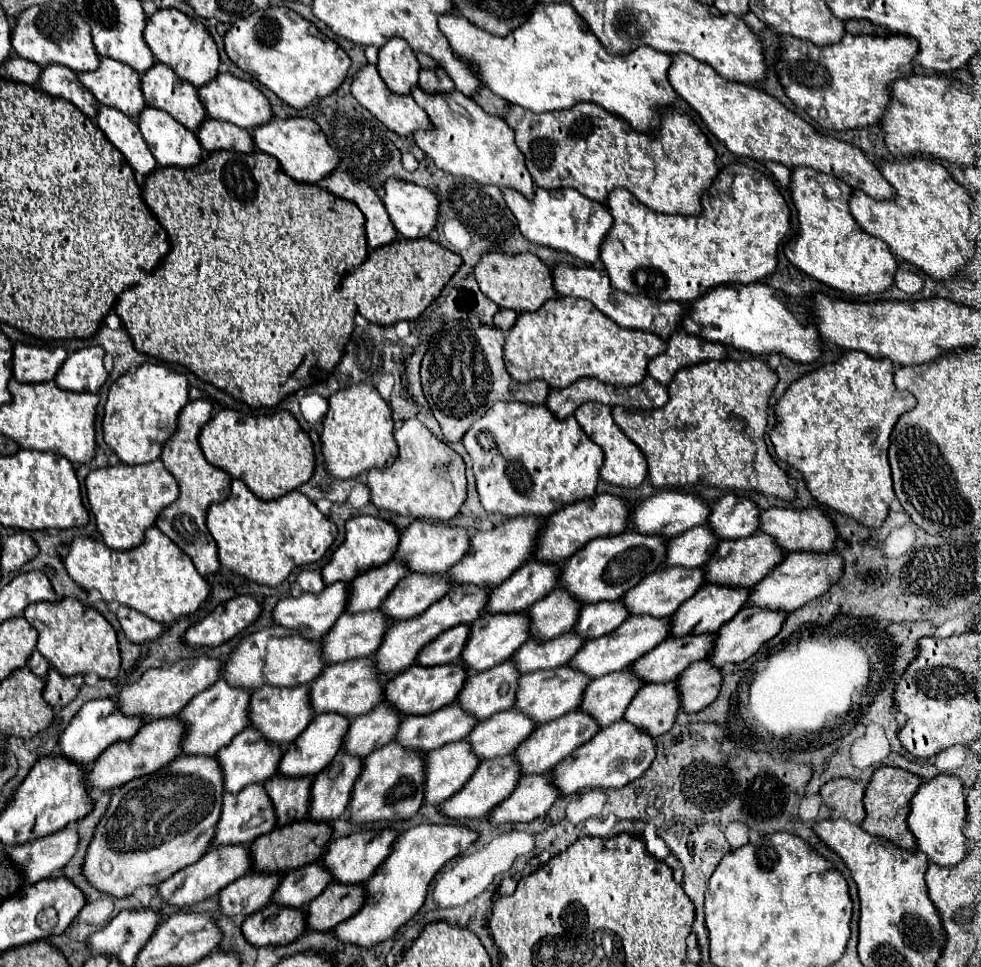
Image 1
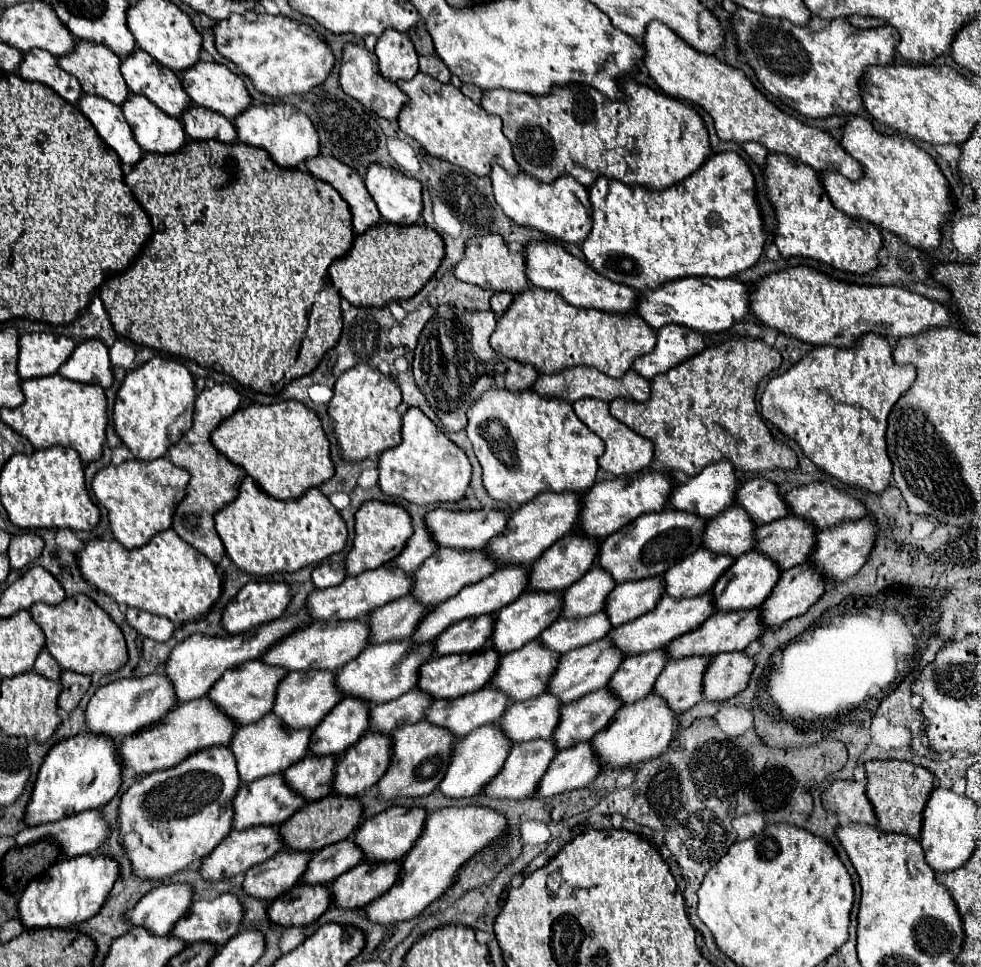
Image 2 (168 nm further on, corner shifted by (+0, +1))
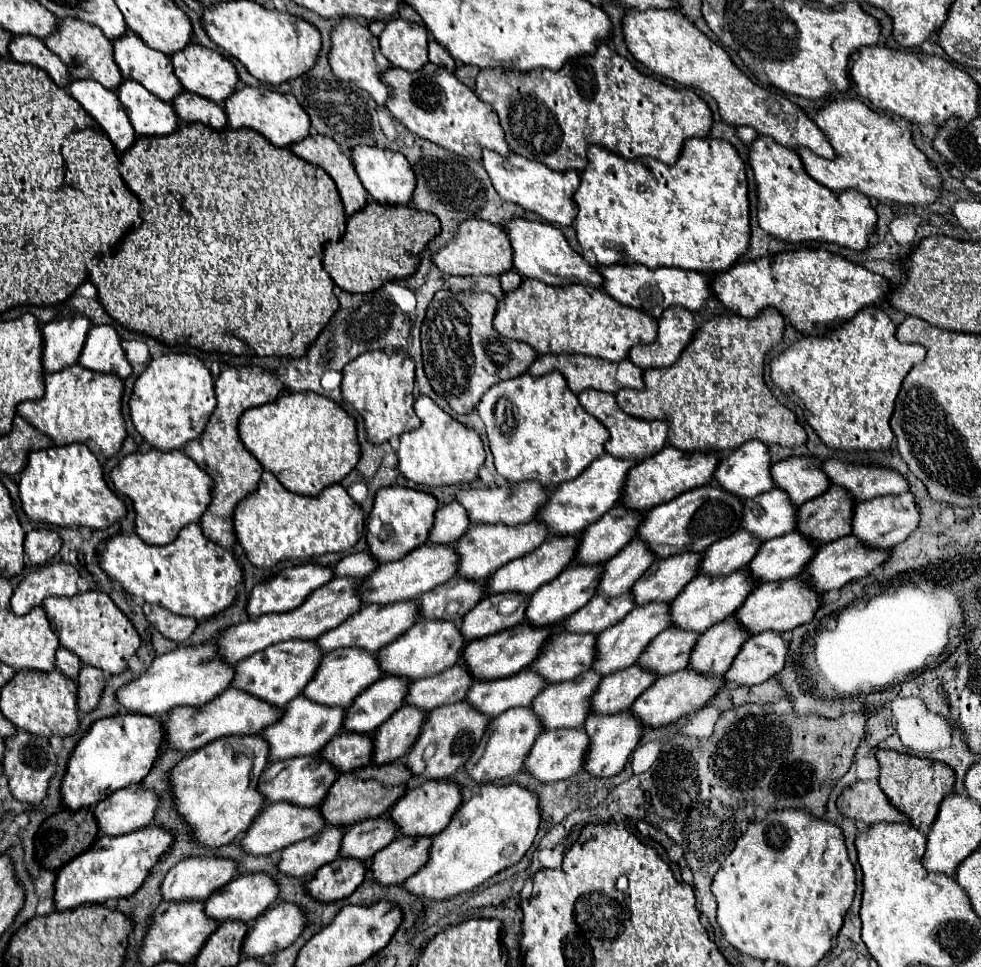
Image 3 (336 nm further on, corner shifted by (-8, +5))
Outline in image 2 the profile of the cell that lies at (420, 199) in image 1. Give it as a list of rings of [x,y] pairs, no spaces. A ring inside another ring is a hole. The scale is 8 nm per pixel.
[[[378,164],[368,168],[366,188],[378,204],[384,222],[412,226],[422,218],[422,184],[416,178]]]

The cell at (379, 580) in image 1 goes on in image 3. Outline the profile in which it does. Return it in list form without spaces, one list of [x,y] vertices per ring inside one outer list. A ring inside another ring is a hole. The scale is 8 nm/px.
[[[450,502],[448,508],[440,508],[436,512],[436,524],[432,528],[430,534],[430,542],[438,542],[442,540],[444,544],[454,544],[456,538],[460,538],[460,534],[464,534],[468,530],[470,522],[468,522],[468,514],[464,510],[464,506],[460,506],[460,502]]]

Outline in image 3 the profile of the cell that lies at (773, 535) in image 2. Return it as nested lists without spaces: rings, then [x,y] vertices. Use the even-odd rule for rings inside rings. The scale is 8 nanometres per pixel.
[[[830,486],[824,494],[804,502],[798,510],[798,530],[820,544],[834,542],[852,532],[852,494]]]

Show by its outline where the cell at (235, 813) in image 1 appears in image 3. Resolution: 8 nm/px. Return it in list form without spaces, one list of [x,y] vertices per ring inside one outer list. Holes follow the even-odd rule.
[[[310,754],[310,756],[296,756],[288,758],[284,762],[274,762],[270,764],[264,774],[260,776],[258,790],[266,796],[268,802],[294,802],[298,806],[320,806],[324,802],[324,794],[328,794],[332,782],[336,782],[338,772],[336,768],[326,762],[320,754]]]

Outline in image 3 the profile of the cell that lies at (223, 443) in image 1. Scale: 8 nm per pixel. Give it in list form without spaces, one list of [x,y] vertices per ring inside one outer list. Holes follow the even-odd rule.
[[[316,392],[282,394],[274,402],[250,408],[240,418],[240,438],[290,492],[316,496],[326,486],[342,482],[360,460],[356,420],[334,400]]]

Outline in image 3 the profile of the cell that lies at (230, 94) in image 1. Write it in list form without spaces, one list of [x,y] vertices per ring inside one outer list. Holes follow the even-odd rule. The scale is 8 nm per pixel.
[[[190,42],[184,50],[172,54],[172,66],[174,66],[174,74],[180,80],[184,90],[196,92],[198,96],[210,98],[218,104],[222,104],[224,98],[228,98],[236,90],[238,74],[236,74],[236,68],[232,66],[232,62],[226,60],[222,54],[218,54],[210,48],[204,48],[196,42]]]

